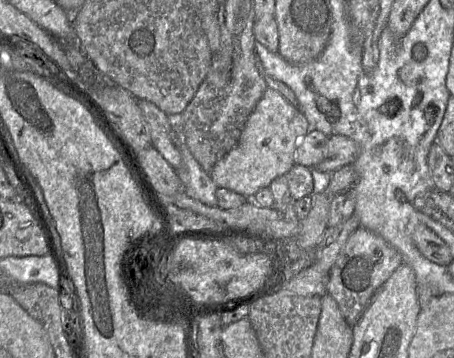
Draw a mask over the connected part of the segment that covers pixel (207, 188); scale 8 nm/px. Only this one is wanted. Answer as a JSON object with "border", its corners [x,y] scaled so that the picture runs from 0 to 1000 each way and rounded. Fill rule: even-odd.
{"border":[[[401,316],[372,318],[368,330],[394,394],[401,453],[396,466],[388,472],[388,483],[403,517],[405,536],[419,553],[452,573],[480,575],[476,553],[480,520],[463,486],[447,475],[412,411]]]}

